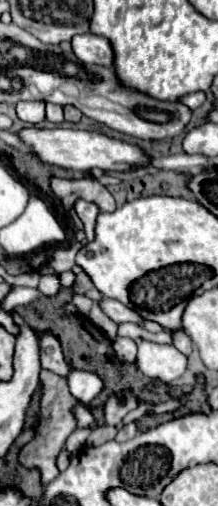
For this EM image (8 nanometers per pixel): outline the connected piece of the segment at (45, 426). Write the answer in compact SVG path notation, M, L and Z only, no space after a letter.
M42 369L40 385L42 385L42 397L40 397L40 423L36 427L36 437L20 449L18 461L20 461L22 467L38 469L40 475L42 475L42 481L48 483L48 481L52 481L60 473L58 467L56 467L56 457L58 457L66 437L76 429L76 419L72 415L72 407L78 403L78 399L74 399L70 395L66 377L54 375L50 371Z

